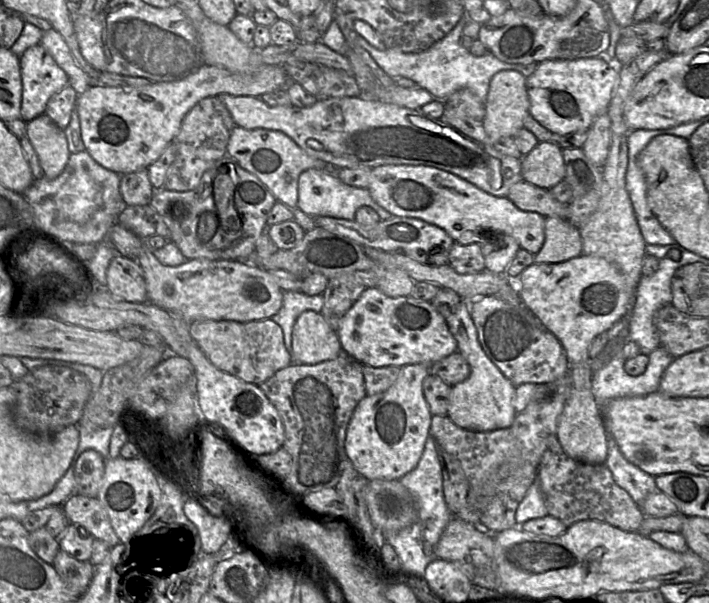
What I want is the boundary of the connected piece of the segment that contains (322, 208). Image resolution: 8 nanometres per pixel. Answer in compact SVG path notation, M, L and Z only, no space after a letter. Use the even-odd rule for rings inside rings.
M310 168L303 171L298 179L297 207L305 214L315 218L318 216L354 220L356 212L362 206L373 208L381 220L389 220L393 215L378 205L368 188L349 186L340 181L336 174L329 174L321 169Z

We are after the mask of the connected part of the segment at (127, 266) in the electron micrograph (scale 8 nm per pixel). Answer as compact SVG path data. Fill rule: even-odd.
M120 255L113 257L107 269L105 289L128 302L147 302L144 273L134 259Z

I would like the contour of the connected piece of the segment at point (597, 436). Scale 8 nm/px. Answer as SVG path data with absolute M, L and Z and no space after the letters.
M582 254L562 263L533 263L514 282L523 304L558 339L568 358L572 385L558 420L558 440L566 453L576 461L605 464L609 436L601 407L592 393L593 372L589 348L596 336L607 332L614 323L628 314L628 293L624 277L607 260Z

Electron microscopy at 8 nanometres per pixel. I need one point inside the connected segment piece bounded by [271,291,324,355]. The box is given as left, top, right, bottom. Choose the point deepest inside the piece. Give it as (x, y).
(294, 303)

